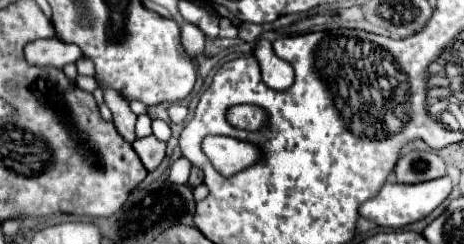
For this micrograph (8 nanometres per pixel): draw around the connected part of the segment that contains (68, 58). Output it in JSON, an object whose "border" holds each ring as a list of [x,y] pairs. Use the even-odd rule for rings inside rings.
{"border":[[[57,37],[33,41],[25,47],[25,53],[27,53],[27,61],[31,61],[35,65],[53,65],[53,67],[63,67],[63,65],[75,63],[77,59],[83,57],[83,53],[79,51],[77,45],[65,43]]]}

